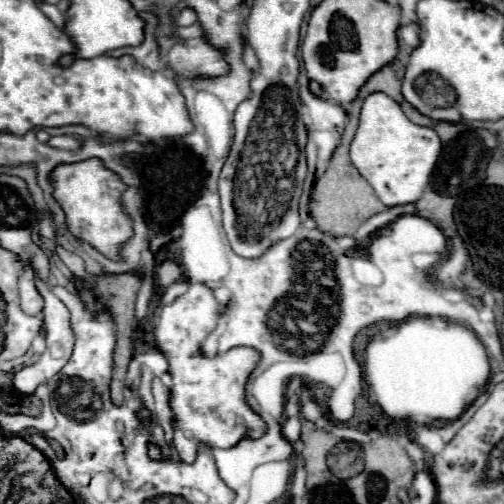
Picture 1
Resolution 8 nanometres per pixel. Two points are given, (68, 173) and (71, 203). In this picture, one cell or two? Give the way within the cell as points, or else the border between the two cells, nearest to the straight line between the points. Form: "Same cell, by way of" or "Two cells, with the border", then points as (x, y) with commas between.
Same cell, by way of (61, 180)

